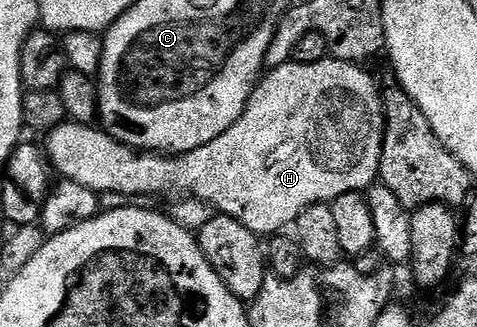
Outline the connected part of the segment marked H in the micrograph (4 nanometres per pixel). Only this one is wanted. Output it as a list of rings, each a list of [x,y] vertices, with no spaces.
[[[330,57],[319,60],[315,64],[301,64],[292,61],[280,67],[272,67],[256,83],[253,93],[247,102],[246,109],[243,110],[241,117],[231,128],[225,133],[221,133],[221,137],[209,141],[209,145],[201,145],[195,151],[187,151],[183,155],[168,157],[158,153],[140,153],[134,147],[117,141],[108,131],[104,131],[98,126],[90,123],[76,123],[74,121],[62,123],[54,127],[52,131],[46,132],[45,139],[47,139],[47,143],[45,142],[45,150],[48,159],[51,161],[52,168],[62,178],[69,181],[77,181],[77,185],[85,185],[85,189],[93,189],[100,196],[105,193],[121,193],[128,197],[163,194],[179,195],[175,197],[194,196],[194,198],[200,199],[202,203],[207,204],[208,207],[214,209],[218,214],[228,215],[237,221],[241,221],[241,225],[245,225],[245,229],[249,229],[254,235],[274,237],[284,229],[290,228],[294,224],[295,218],[305,209],[309,209],[318,203],[331,205],[335,202],[335,199],[343,194],[366,192],[379,179],[379,166],[381,165],[381,153],[383,152],[383,134],[387,124],[387,112],[383,110],[383,91],[381,87],[375,84],[375,79],[369,72],[363,70],[367,69],[364,69],[358,63],[346,63],[340,59],[332,59]]]

